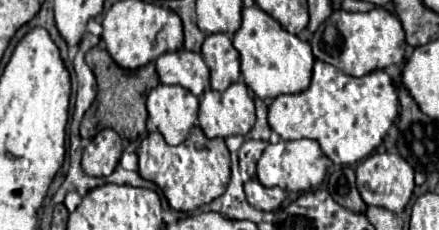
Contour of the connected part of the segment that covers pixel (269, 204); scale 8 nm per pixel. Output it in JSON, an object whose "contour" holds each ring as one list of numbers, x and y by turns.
{"contour":[[251,178,245,184,245,194,247,194,247,202,255,210,263,210,263,212,277,210,285,200,285,192,281,188,265,188,257,178]]}

